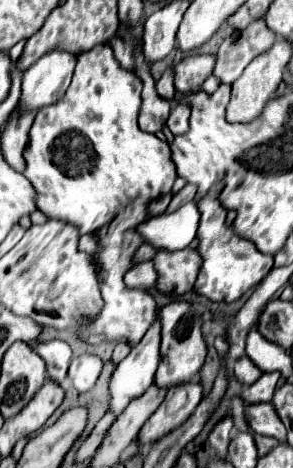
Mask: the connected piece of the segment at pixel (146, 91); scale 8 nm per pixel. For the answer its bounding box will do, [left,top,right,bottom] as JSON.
[137,49,171,133]

